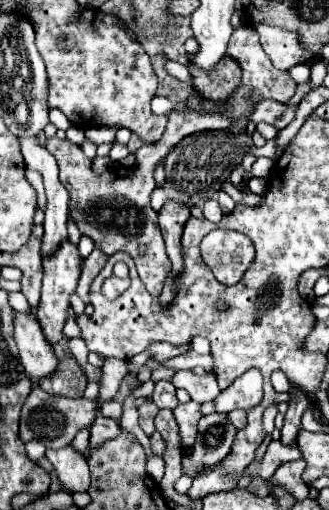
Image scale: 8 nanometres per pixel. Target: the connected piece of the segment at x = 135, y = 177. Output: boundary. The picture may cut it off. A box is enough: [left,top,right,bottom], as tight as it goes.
[47,101,233,297]

